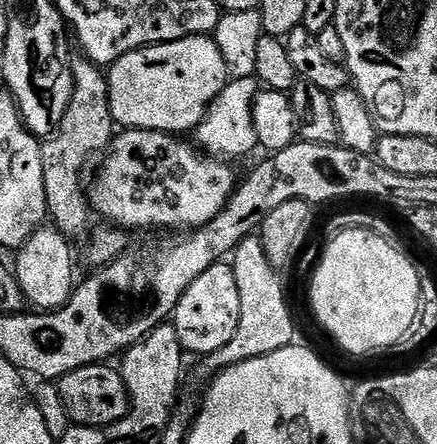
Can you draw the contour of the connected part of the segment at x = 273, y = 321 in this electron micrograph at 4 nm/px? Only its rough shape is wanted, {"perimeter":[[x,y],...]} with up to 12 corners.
{"perimeter":[[259,237],[230,255],[242,307],[226,348],[196,374],[297,341],[281,275]]}

